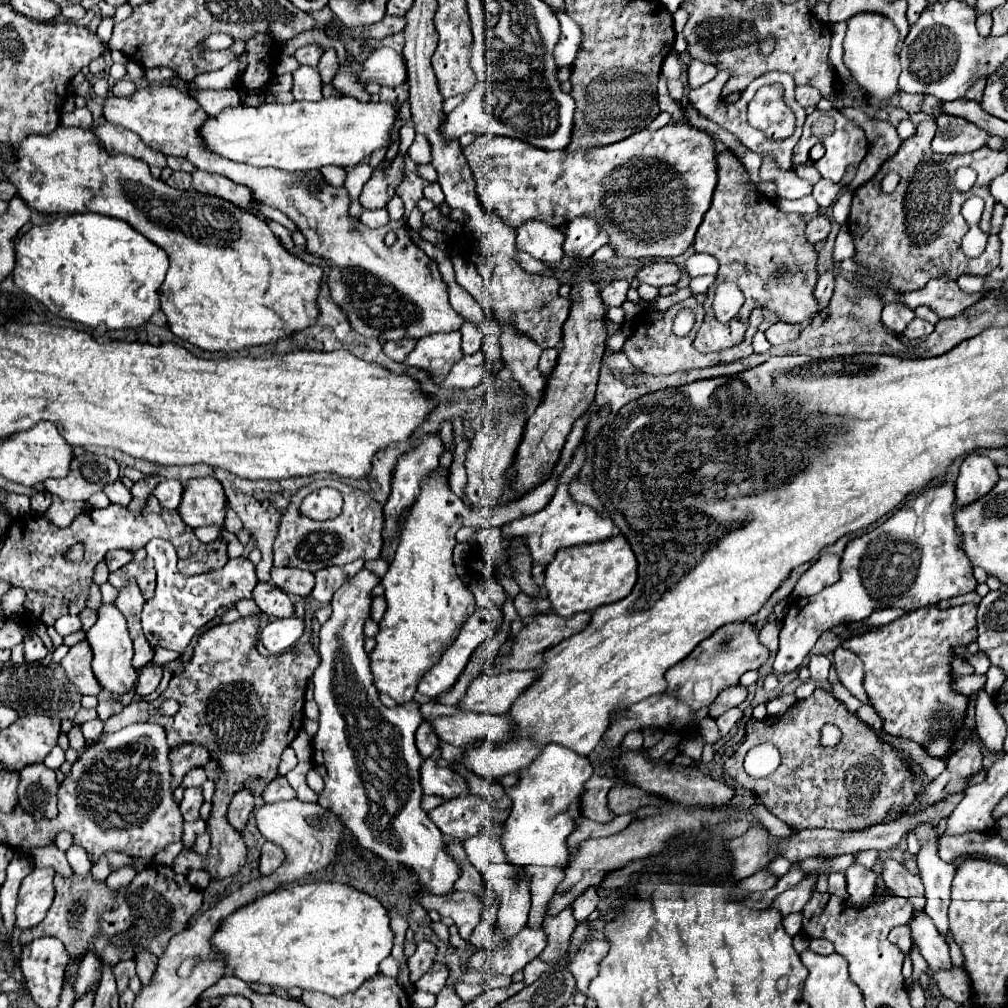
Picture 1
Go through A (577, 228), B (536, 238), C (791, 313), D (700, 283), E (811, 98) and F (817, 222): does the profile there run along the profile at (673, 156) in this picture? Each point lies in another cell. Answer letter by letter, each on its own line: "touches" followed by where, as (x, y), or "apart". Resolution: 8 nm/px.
A: touches (597, 222)
B: touches (537, 220)
C: touches (711, 199)
D: apart
E: apart
F: apart

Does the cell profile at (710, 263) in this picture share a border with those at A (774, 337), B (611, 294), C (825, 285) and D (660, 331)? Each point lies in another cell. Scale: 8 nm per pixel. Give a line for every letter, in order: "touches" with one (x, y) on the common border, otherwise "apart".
A: apart
B: apart
C: apart
D: apart

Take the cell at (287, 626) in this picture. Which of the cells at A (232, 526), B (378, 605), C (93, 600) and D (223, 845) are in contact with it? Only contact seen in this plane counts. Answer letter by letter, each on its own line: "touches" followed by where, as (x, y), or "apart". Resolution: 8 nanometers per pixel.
A: apart
B: apart
C: apart
D: touches (284, 650)

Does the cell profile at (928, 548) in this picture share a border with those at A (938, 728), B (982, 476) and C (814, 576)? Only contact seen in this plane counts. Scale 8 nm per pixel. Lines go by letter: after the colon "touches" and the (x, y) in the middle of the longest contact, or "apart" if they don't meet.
A: touches (922, 606)
B: touches (955, 494)
C: touches (824, 586)

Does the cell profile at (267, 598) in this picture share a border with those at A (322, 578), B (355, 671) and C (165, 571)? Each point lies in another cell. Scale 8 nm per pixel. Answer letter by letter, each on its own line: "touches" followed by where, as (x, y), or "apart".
A: apart
B: apart
C: touches (253, 589)

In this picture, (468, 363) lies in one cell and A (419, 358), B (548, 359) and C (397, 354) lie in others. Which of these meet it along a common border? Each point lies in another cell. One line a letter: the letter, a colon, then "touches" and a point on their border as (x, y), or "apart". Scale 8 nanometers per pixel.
A: touches (451, 367)
B: apart
C: apart

